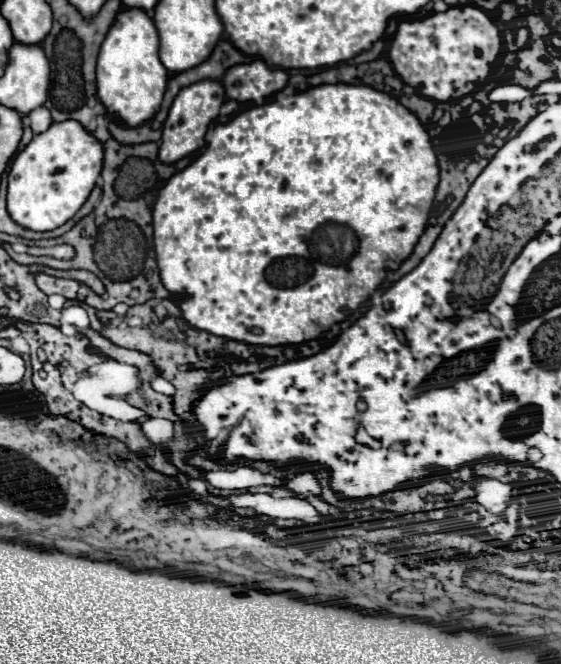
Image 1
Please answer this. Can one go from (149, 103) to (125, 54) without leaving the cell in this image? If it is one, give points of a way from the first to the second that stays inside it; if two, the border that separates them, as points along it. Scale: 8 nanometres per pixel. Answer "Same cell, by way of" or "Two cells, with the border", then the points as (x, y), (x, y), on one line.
Same cell, by way of (135, 78)

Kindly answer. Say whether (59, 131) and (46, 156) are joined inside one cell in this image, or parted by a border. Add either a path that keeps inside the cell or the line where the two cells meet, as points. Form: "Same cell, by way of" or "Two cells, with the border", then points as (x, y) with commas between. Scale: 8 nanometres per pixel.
Same cell, by way of (50, 152)

